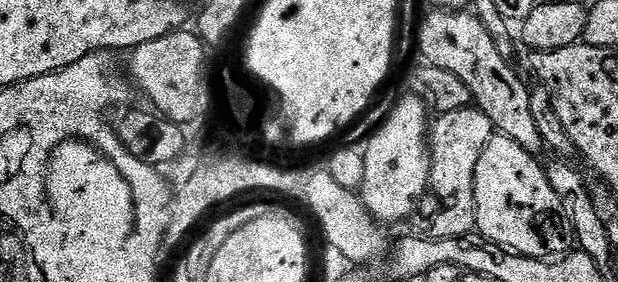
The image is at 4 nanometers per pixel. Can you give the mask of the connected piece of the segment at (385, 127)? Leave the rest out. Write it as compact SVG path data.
M405 94L391 111L388 119L371 137L364 147L366 173L358 189L372 218L381 225L400 223L416 211L420 198L430 191L429 153L427 145L427 128L429 114L427 107L416 95Z

